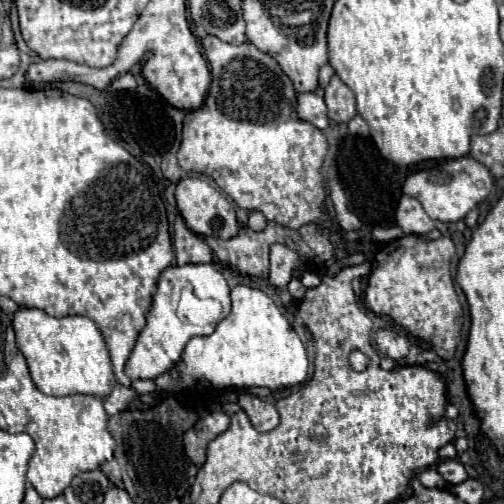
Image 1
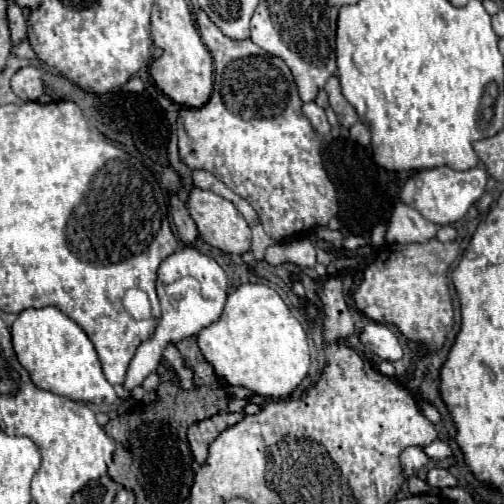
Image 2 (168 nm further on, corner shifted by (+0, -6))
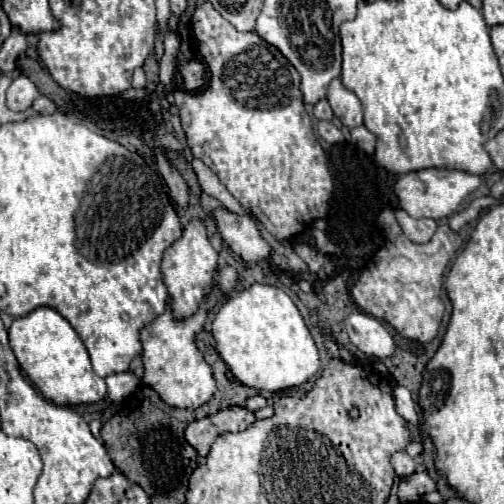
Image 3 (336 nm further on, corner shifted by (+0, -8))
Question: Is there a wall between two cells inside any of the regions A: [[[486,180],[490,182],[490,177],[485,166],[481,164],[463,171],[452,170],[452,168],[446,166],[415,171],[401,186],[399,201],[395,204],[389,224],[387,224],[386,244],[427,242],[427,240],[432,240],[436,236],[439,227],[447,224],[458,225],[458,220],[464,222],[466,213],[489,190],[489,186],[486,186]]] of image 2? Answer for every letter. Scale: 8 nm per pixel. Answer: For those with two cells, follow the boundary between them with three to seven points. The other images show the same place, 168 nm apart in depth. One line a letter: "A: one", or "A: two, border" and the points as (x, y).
A: two, border (399, 201), (411, 205), (427, 219), (439, 226)

